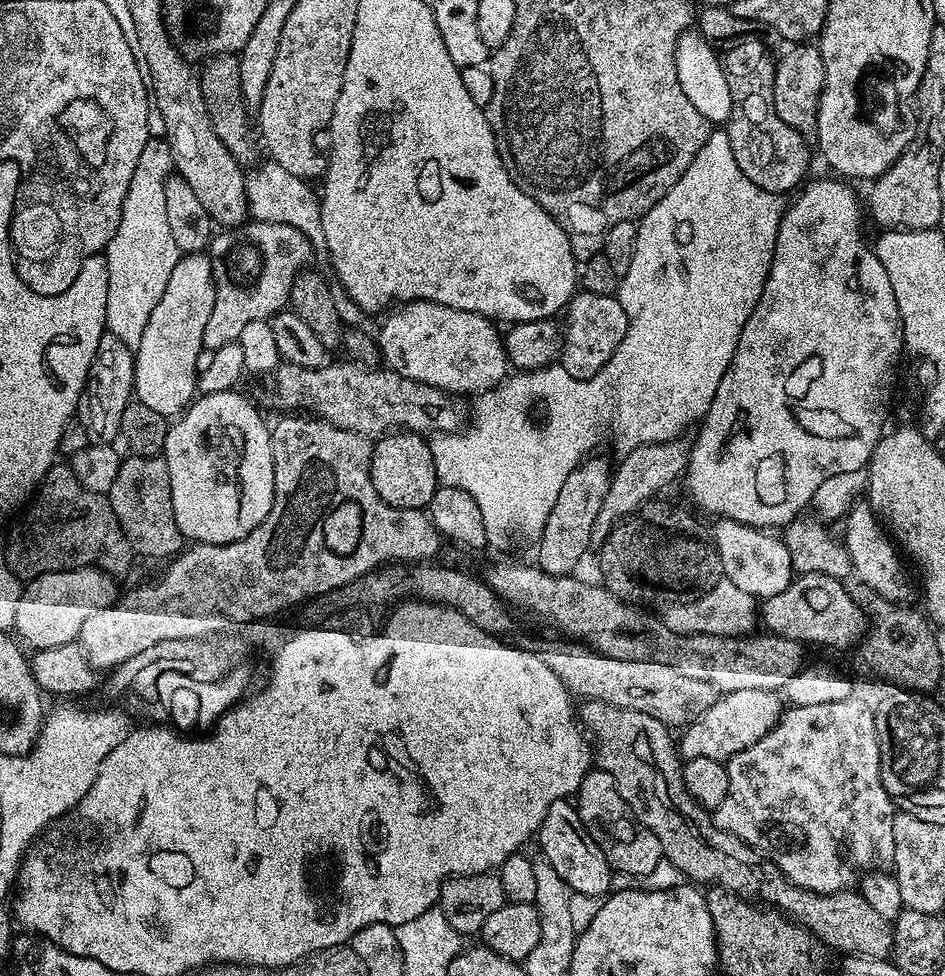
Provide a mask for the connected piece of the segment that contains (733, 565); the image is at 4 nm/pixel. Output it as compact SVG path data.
M718 518L711 529L711 536L719 552L719 560L723 566L723 577L728 579L746 594L757 600L765 600L782 594L792 584L796 571L789 548L781 537L774 537L771 531L751 528L749 524L738 523L737 520Z

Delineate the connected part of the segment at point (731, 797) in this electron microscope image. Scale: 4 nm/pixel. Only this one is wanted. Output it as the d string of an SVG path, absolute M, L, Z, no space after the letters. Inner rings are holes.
M853 698L842 702L822 702L818 706L802 706L801 708L789 707L781 715L780 720L765 734L754 742L746 750L734 754L726 761L728 777L730 778L730 790L726 790L726 798L722 798L722 806L714 809L716 825L724 832L736 836L742 842L746 842L756 852L759 852L763 859L770 861L786 880L797 884L808 892L838 892L849 887L852 880L852 870L844 861L840 853L840 844L860 864L870 864L876 859L891 861L894 854L894 818L897 814L897 807L892 803L891 798L886 794L886 786L882 786L880 777L880 747L878 746L878 730L876 729L876 714L873 705L867 704L864 700Z

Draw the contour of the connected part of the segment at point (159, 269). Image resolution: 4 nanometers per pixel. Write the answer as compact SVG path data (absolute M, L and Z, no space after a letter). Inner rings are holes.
M150 138L146 146L142 146L142 154L138 158L138 166L134 166L134 178L130 178L130 190L126 190L126 198L122 202L122 218L118 222L118 230L108 244L108 289L106 290L106 328L113 336L117 336L129 346L135 346L142 338L142 330L146 330L146 322L158 306L158 298L162 298L166 290L166 282L170 282L170 274L179 262L182 253L174 246L174 234L170 234L170 222L166 222L166 194L164 183L168 181L174 165L172 152L162 146L156 138Z

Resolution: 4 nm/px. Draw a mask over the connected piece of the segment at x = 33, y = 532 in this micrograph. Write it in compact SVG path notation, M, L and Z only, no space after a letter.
M63 463L53 464L51 470L44 475L27 505L28 513L17 522L16 529L9 534L6 541L8 564L24 582L47 572L69 572L75 568L99 568L113 578L121 578L120 576L131 570L134 553L118 522L118 514L114 514L114 506L105 493L86 490L86 486L78 482L72 467Z

